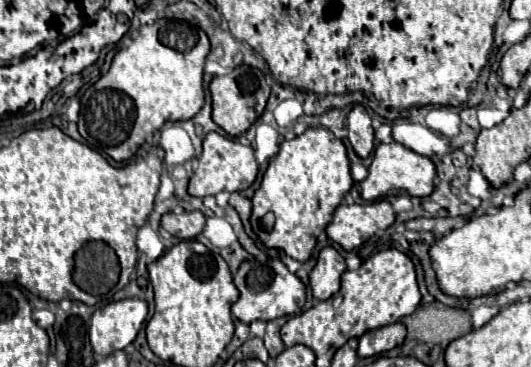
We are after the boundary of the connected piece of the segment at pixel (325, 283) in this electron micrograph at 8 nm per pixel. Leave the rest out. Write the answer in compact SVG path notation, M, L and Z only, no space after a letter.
M326 246L310 272L312 296L316 300L332 298L340 290L340 276L344 270L346 270L344 258L332 246Z

